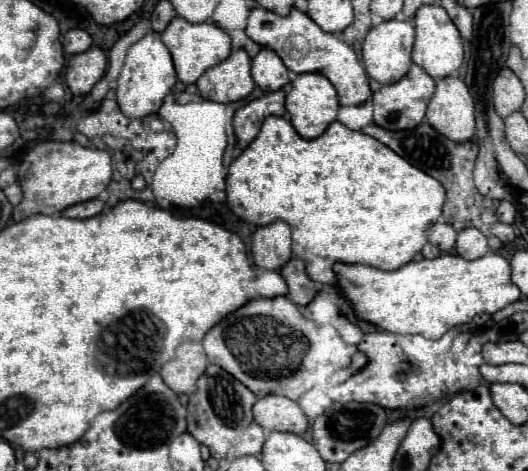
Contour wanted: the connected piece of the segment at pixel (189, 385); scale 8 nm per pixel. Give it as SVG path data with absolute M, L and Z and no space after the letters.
M184 342L176 352L176 360L162 366L160 376L176 394L194 394L196 382L206 372L208 365L208 354L204 354L200 342Z

